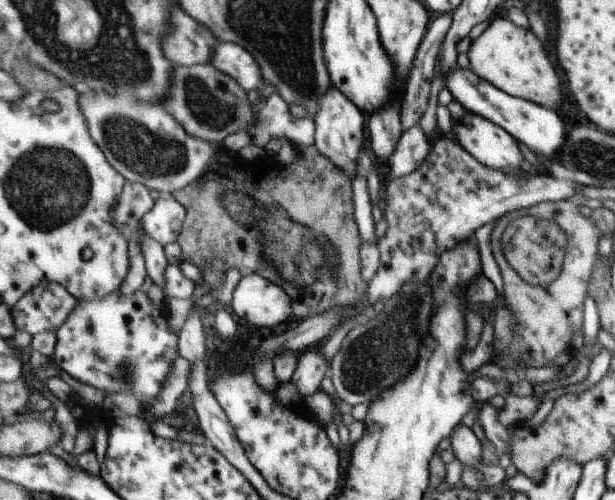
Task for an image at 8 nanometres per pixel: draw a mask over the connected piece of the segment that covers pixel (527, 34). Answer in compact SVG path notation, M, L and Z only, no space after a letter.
M500 16L497 18L498 20L491 20L483 33L473 40L468 52L469 68L514 96L554 110L560 98L560 82L554 66L550 64L540 42L536 40L536 34L528 28L516 26L508 18L500 18Z

